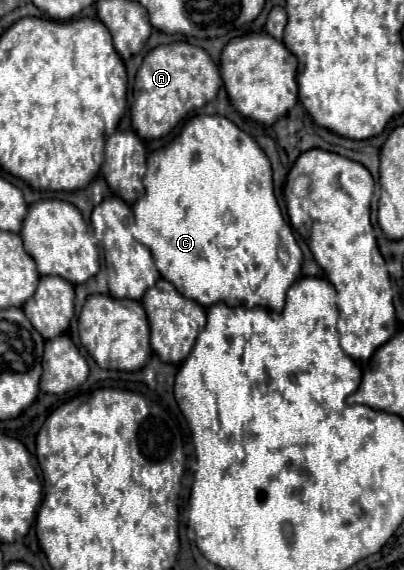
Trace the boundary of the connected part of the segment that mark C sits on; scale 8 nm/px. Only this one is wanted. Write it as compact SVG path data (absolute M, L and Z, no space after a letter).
M194 115L190 117L180 135L170 141L166 147L154 151L150 157L148 157L148 168L146 165L146 171L142 175L142 185L144 179L144 187L146 187L146 193L142 199L138 199L132 209L134 209L134 225L132 225L132 233L136 237L136 241L142 241L150 251L152 251L152 257L156 261L156 267L160 271L160 275L170 281L172 285L176 285L176 289L180 289L180 293L188 299L194 299L198 301L200 305L204 307L210 307L214 303L226 303L230 307L236 307L236 305L242 305L242 307L268 307L272 311L280 311L284 307L284 295L288 291L288 287L300 277L300 267L302 267L302 251L294 239L294 233L290 229L290 225L284 221L282 213L280 213L280 207L276 203L276 197L274 197L274 187L272 187L272 169L270 169L270 161L268 157L264 155L264 151L258 147L258 143L248 135L244 133L242 129L238 129L230 119L222 117L222 115Z

